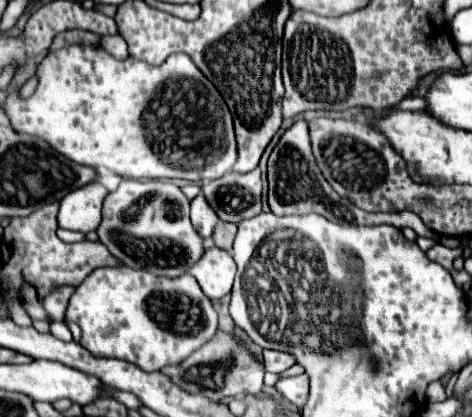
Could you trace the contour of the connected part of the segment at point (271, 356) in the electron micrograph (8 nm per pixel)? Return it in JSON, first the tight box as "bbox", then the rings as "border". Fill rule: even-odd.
{"bbox":[264,349,296,373],"border":[[[266,349],[264,351],[264,367],[266,367],[266,371],[282,373],[282,371],[290,369],[294,363],[296,363],[296,357],[290,355],[290,353],[272,351],[272,349]]]}

